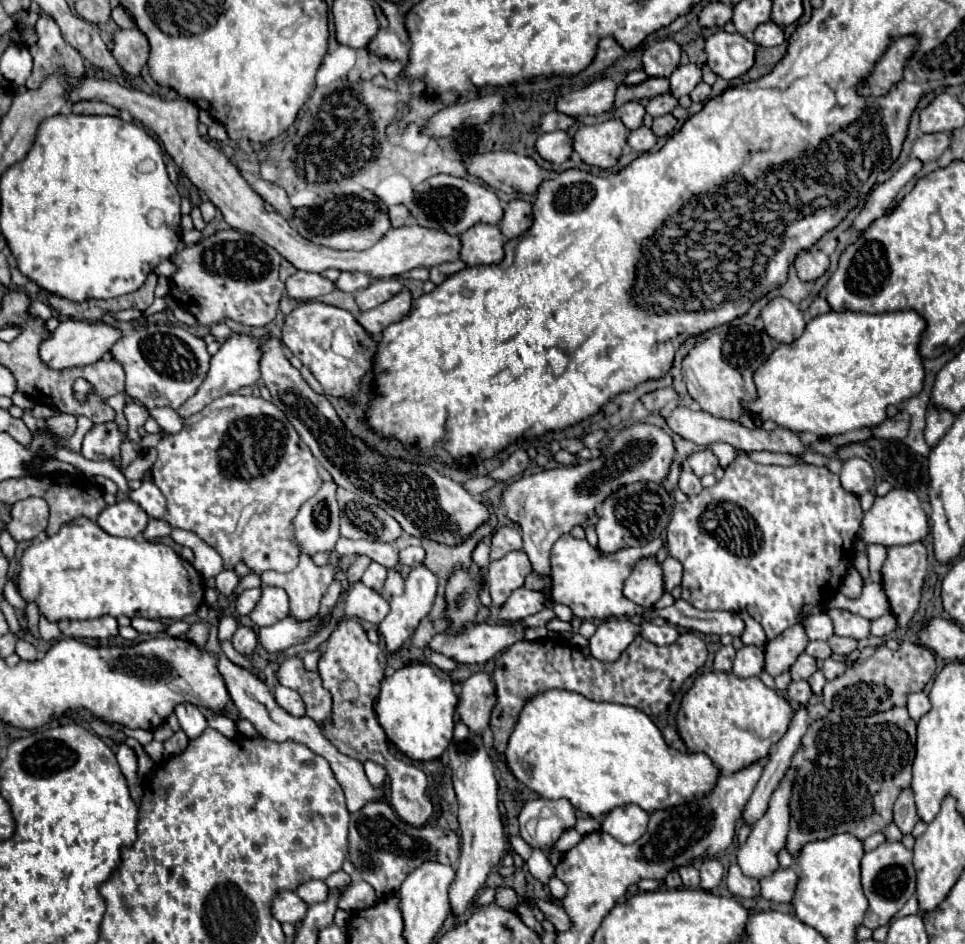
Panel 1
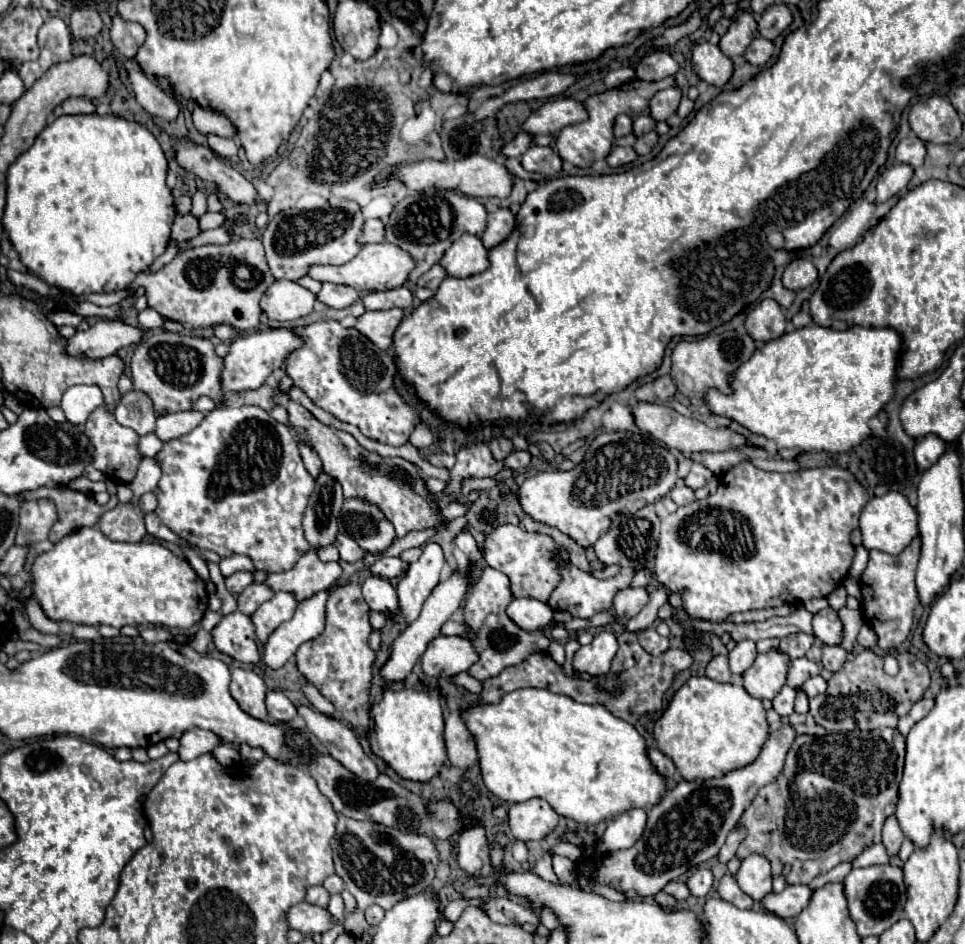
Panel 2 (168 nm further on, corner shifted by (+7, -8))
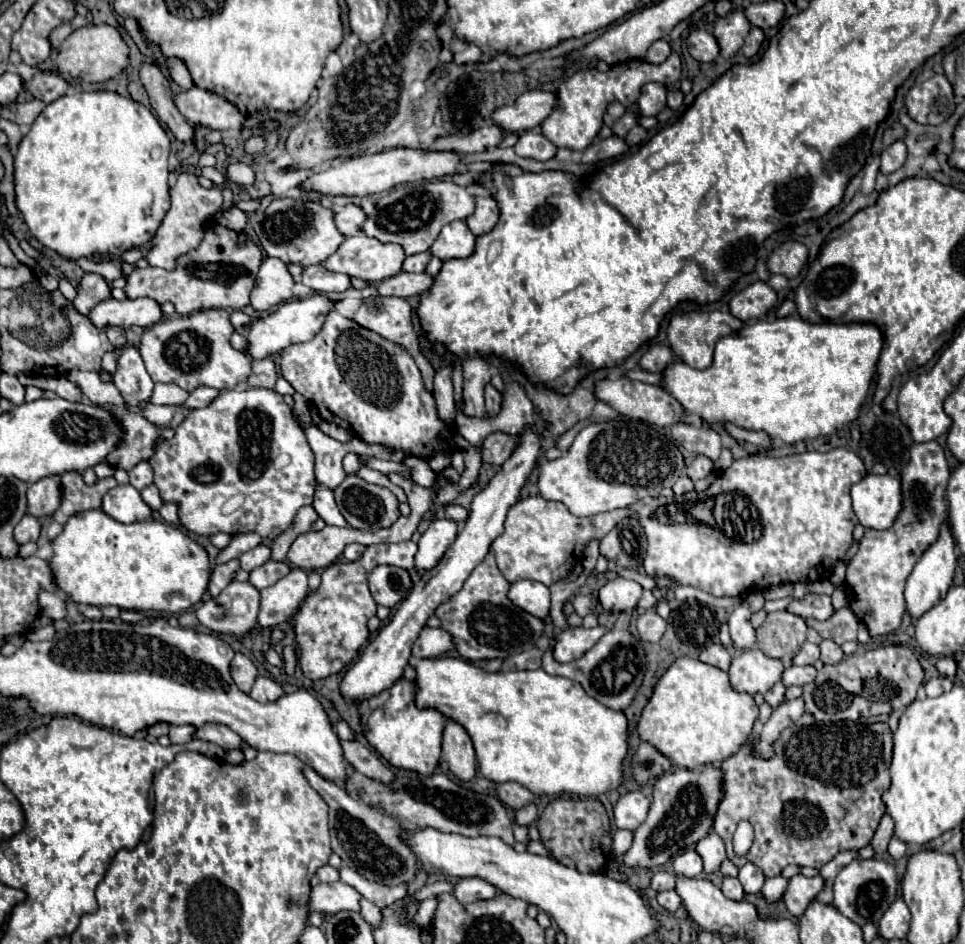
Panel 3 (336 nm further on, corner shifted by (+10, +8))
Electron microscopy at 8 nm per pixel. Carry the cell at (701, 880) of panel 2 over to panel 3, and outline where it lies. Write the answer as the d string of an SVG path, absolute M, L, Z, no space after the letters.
M687 850L673 860L673 870L683 878L697 878L703 872L703 860L695 850Z

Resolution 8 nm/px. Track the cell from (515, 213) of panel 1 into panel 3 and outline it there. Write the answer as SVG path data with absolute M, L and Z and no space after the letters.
M477 196L475 204L477 204L475 212L465 222L475 236L481 236L495 228L497 220L499 220L499 206L493 196L485 196L485 198Z

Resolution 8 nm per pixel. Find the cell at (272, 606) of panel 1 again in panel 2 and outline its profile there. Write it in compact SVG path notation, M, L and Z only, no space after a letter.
M276 592L272 600L264 602L254 614L252 622L256 626L256 636L264 644L268 636L286 620L294 616L294 610L298 606L298 600L292 592Z

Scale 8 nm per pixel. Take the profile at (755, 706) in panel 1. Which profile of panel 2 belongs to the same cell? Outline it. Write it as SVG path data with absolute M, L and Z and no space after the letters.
M692 676L686 680L668 702L668 708L654 724L654 740L664 756L674 760L674 766L684 780L720 778L730 770L738 770L754 762L768 738L766 710L758 698L752 698L740 684L722 684L706 676Z

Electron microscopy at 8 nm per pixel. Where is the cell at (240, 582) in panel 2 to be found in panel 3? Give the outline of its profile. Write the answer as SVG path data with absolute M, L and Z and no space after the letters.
M259 544L257 548L253 548L253 550L249 550L249 552L245 552L245 554L239 556L241 568L247 570L247 572L251 572L257 566L261 566L263 562L267 562L269 560L269 554L271 554L271 548L267 544Z

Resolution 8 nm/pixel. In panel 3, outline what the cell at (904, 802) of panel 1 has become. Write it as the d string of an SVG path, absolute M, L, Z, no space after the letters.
M885 814L881 818L881 824L879 824L873 840L871 840L871 846L875 848L877 856L881 856L881 854L887 852L887 844L889 844L889 840L893 836L893 830L895 830L895 822L893 822L893 818L889 814Z

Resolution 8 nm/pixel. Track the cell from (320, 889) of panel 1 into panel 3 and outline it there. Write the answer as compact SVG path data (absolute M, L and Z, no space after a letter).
M321 866L321 868L313 874L311 884L315 886L315 884L323 884L323 882L337 882L337 880L339 880L339 872L337 872L335 868L331 868L331 866Z

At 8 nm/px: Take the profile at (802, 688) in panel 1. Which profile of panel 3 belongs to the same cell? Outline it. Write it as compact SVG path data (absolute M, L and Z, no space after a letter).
M777 682L767 694L765 694L765 702L769 702L773 708L777 708L783 700L785 700L785 686L783 686L783 682Z

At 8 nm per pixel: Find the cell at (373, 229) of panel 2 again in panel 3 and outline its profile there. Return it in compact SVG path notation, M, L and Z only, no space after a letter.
M347 204L345 208L341 208L335 216L337 228L339 232L343 232L345 236L355 236L355 232L363 230L363 224L367 220L367 214L363 212L361 206L357 204Z

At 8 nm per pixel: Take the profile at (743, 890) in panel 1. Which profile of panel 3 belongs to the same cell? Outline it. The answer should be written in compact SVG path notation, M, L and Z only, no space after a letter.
M725 876L725 878L723 878L721 890L723 890L723 894L725 894L727 898L731 898L731 900L743 900L743 898L745 898L745 892L743 892L741 882L739 882L737 878L733 878L733 876Z

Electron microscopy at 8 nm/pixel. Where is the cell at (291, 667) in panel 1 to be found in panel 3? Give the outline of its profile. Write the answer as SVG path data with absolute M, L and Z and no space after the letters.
M341 740L341 748L345 754L345 760L357 768L361 774L371 776L375 780L383 780L383 784L389 784L393 780L393 772L373 754L369 748L365 748L357 740Z

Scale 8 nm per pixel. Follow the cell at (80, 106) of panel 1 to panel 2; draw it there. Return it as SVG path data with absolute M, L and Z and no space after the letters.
M66 98L62 104L58 104L52 112L52 116L64 116L64 114L92 114L94 104L84 98Z

